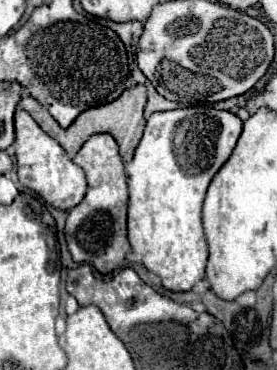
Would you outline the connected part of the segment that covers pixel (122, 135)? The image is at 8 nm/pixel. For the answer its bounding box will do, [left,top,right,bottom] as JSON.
[20,85,146,163]

